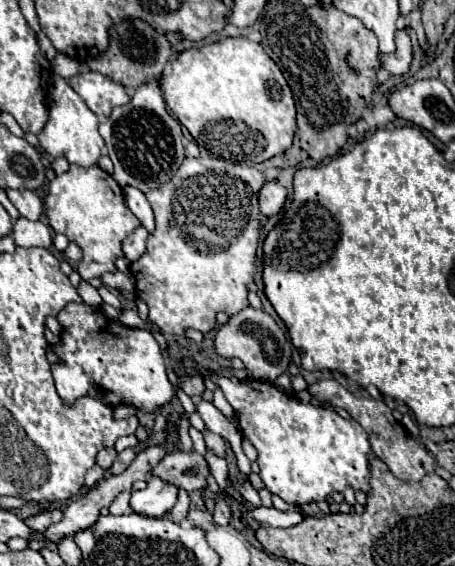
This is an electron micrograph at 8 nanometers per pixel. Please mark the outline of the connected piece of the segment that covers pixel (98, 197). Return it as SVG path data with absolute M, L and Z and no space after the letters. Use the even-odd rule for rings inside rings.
M70 165L70 169L66 173L52 179L48 185L46 201L44 201L44 211L46 211L46 219L48 219L50 227L56 233L64 233L70 241L74 241L76 245L82 247L84 257L76 271L86 281L92 277L100 277L106 271L116 271L114 259L118 255L122 255L120 243L140 223L132 215L132 211L126 207L124 195L120 193L118 183L98 165L92 165L92 167ZM106 197L108 197L108 231L104 231L104 219L102 219L102 199L106 199ZM94 207L98 207L98 217L88 217L86 211L82 213L82 209L94 211Z

